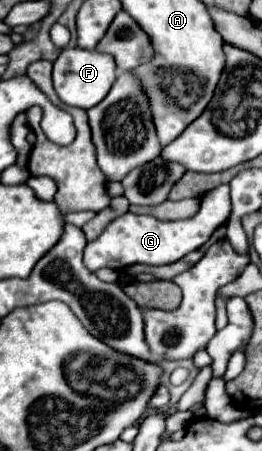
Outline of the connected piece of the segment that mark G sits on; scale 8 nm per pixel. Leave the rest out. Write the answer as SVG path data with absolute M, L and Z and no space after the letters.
M229 185L215 187L201 199L201 209L195 217L181 219L181 221L159 221L151 215L135 215L125 213L117 219L113 219L107 229L101 233L99 239L93 243L87 243L85 247L85 265L91 271L97 271L101 267L111 267L117 271L123 271L123 267L133 263L147 263L147 265L169 265L185 257L187 253L199 249L213 231L227 223L231 215L231 197L229 197Z

